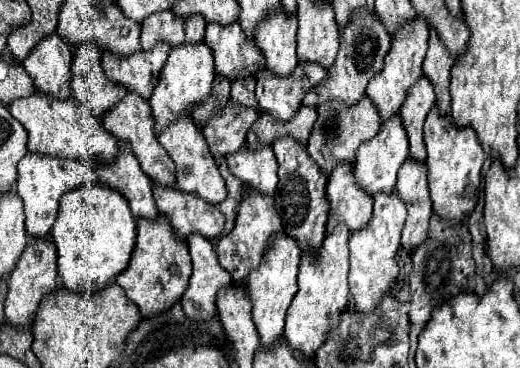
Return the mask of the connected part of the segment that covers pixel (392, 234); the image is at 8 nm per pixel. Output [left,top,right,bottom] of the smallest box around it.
[349,190,407,312]

